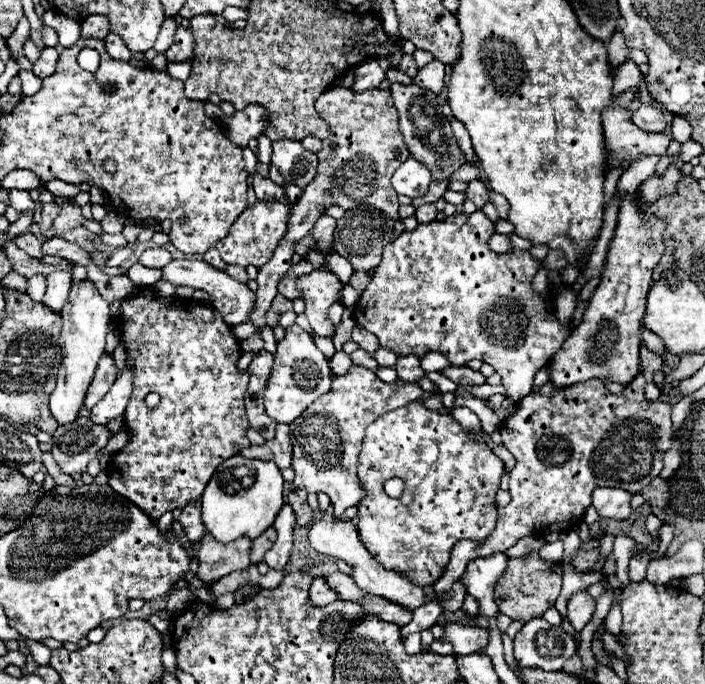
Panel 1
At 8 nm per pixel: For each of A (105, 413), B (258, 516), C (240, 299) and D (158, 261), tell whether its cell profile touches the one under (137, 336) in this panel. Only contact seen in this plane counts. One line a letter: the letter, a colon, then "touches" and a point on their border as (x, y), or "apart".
A: touches (132, 385)
B: touches (213, 473)
C: touches (221, 315)
D: apart

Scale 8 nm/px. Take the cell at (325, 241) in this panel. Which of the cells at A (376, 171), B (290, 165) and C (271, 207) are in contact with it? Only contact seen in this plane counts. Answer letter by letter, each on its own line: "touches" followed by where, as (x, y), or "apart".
A: touches (315, 222)
B: apart
C: apart

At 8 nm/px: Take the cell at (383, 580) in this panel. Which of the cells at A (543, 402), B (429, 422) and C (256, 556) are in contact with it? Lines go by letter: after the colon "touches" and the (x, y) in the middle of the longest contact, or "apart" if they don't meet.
A: touches (426, 600)
B: touches (383, 565)
C: apart

